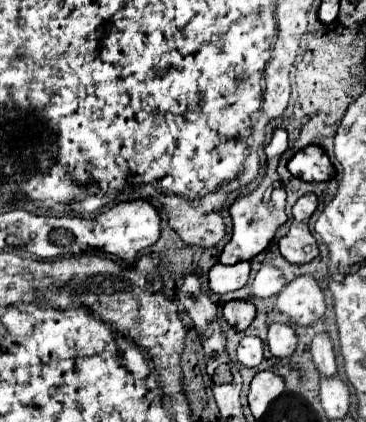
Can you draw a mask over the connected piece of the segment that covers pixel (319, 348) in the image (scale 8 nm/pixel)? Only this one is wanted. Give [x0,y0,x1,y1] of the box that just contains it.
[311,333,337,377]

